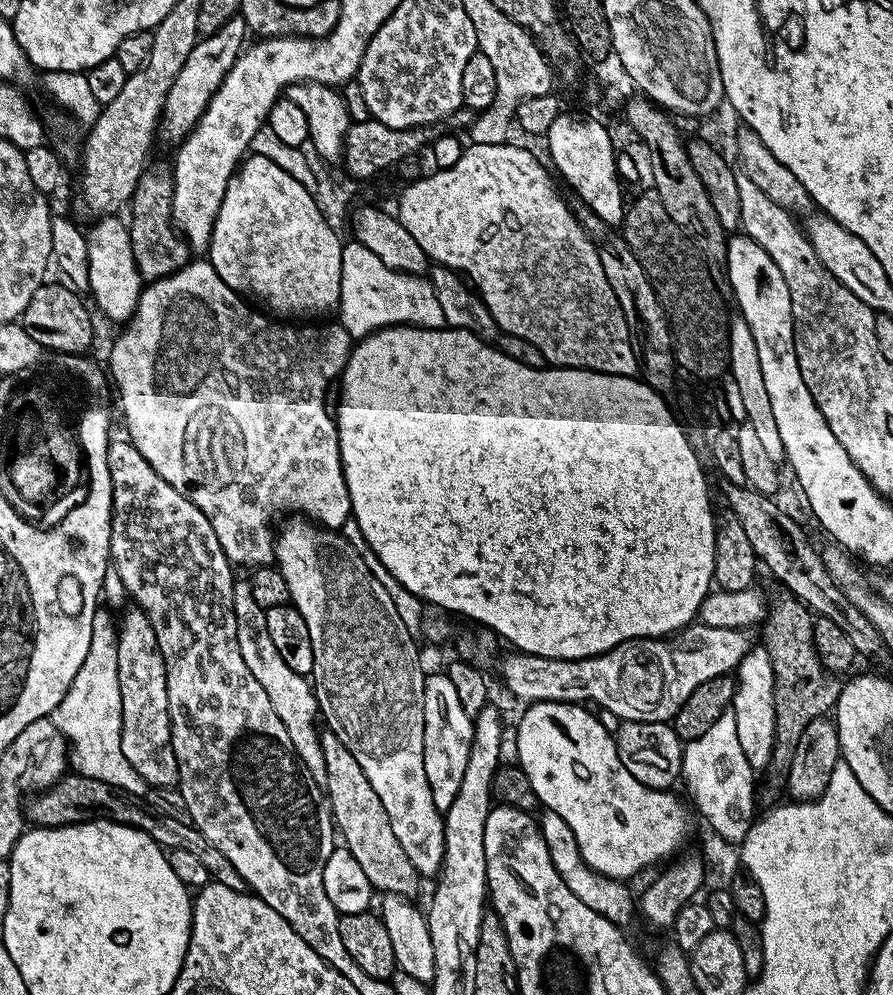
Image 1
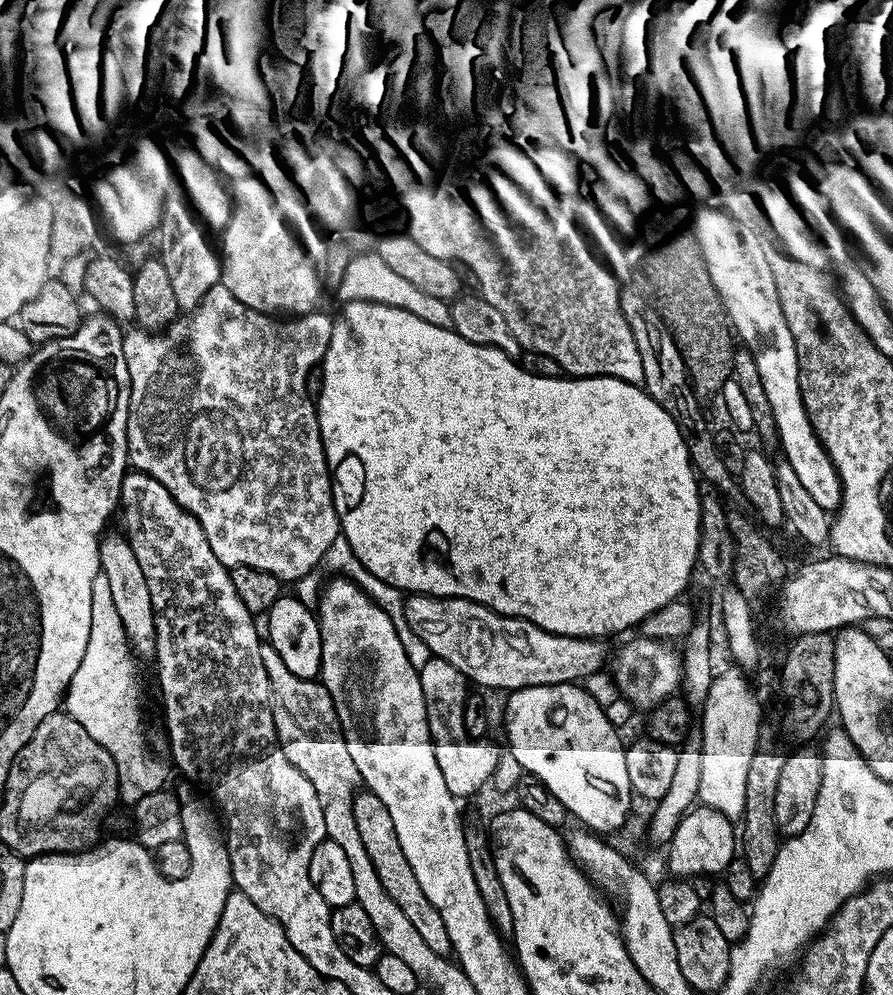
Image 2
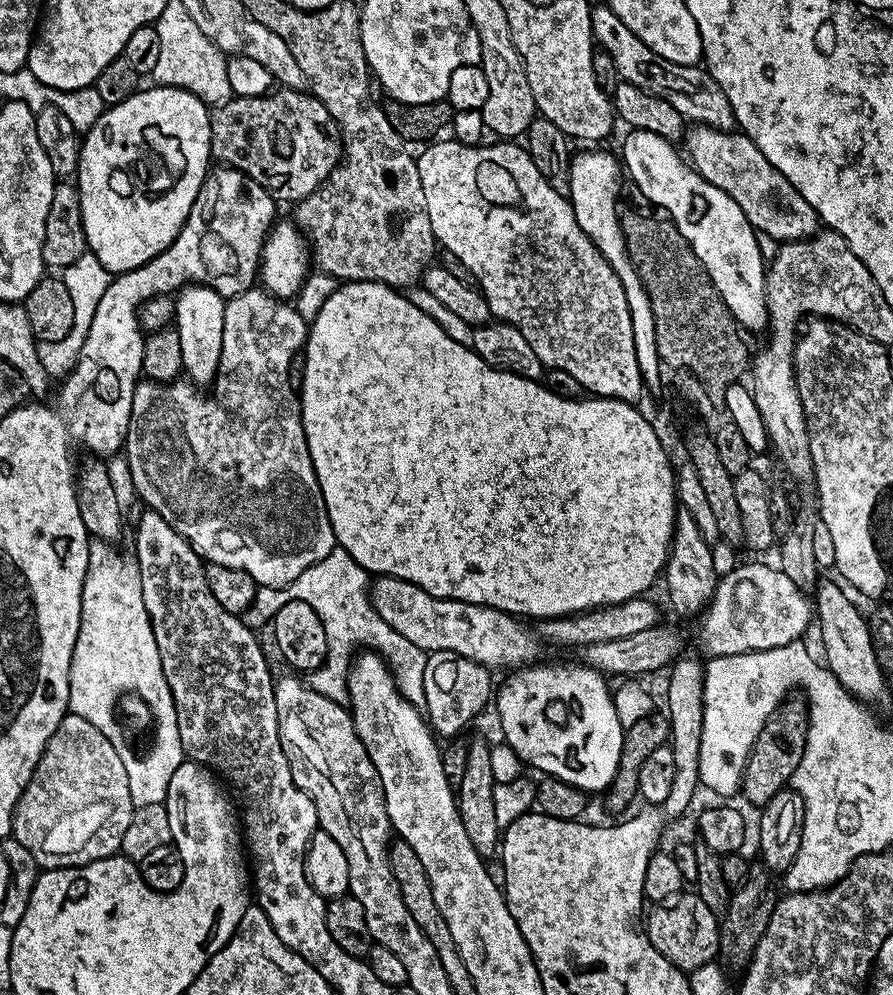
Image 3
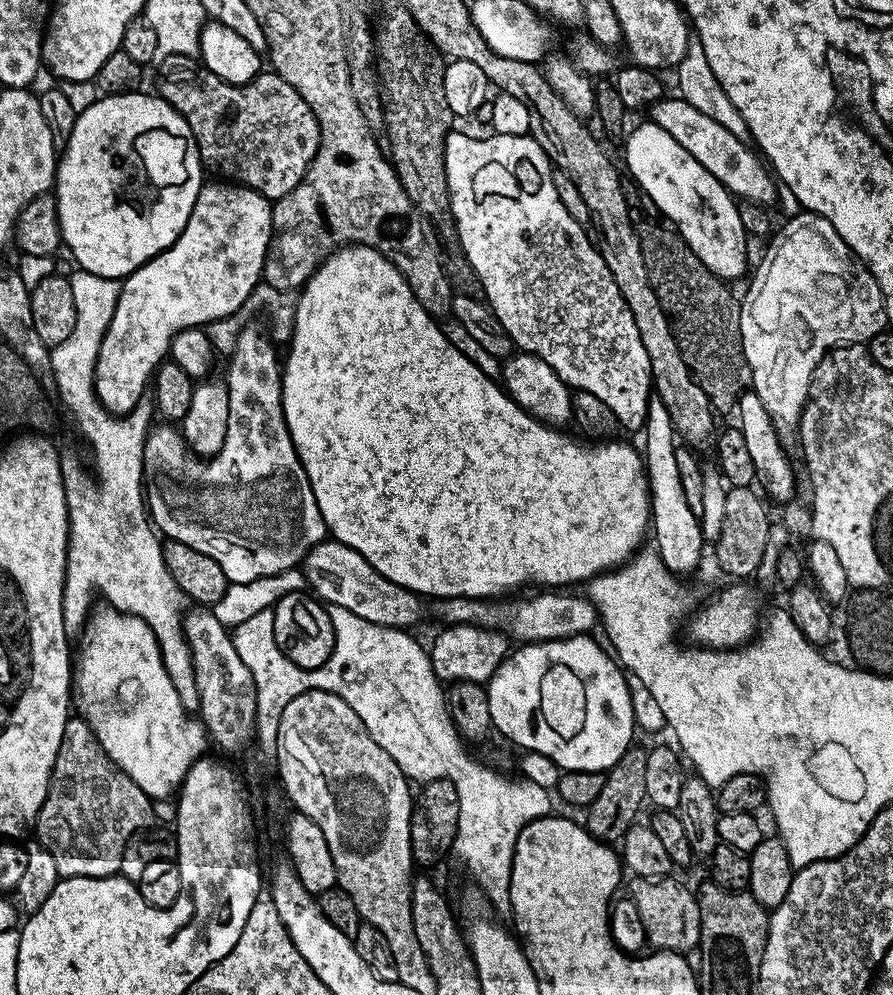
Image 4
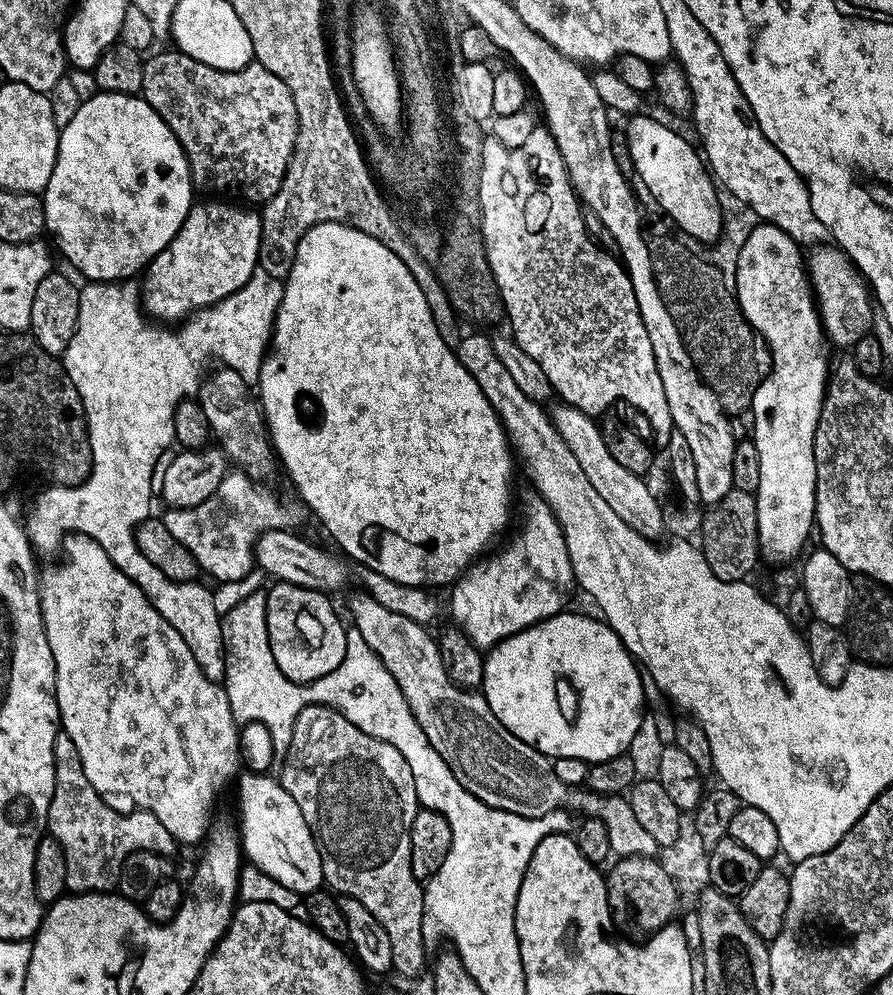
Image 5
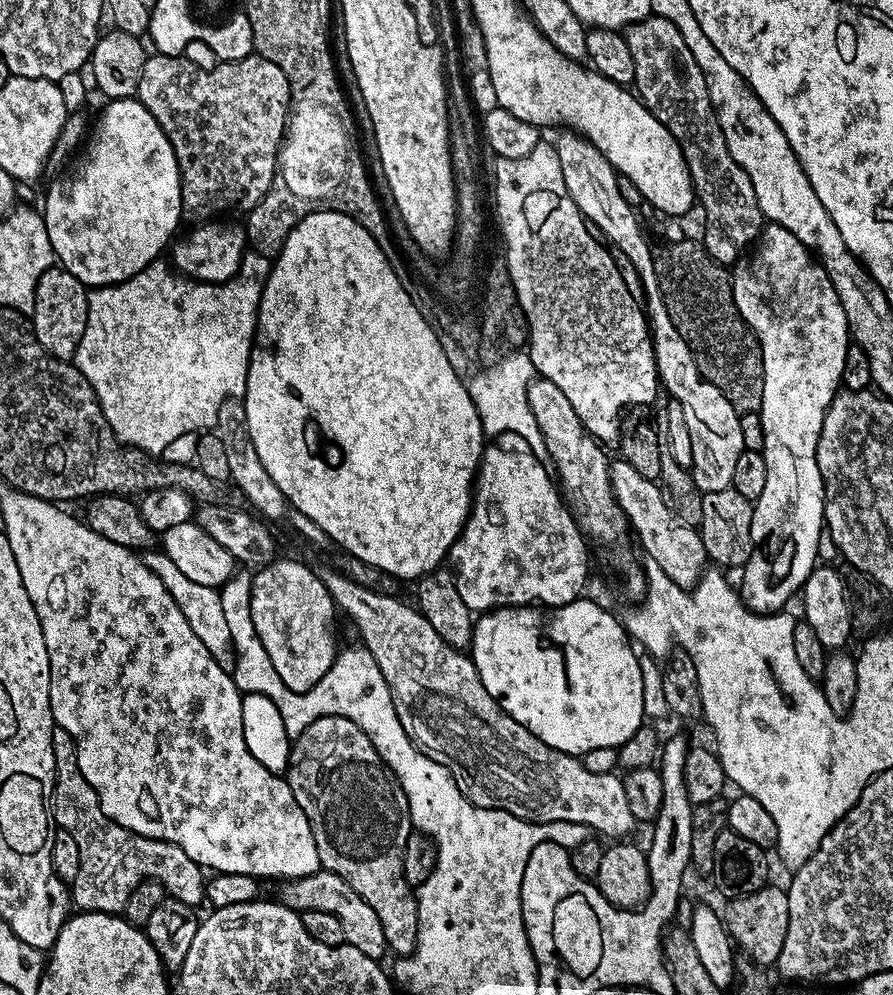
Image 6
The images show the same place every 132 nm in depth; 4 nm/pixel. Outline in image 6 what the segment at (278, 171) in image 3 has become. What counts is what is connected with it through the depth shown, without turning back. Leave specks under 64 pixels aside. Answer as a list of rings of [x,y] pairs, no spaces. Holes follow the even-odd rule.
[[[255,54],[241,60],[216,62],[213,63],[213,68],[199,68],[194,61],[184,59],[183,55],[149,55],[142,66],[142,78],[138,82],[138,90],[136,91],[140,103],[146,106],[146,110],[150,110],[150,114],[154,114],[158,126],[162,126],[162,130],[174,150],[174,158],[178,162],[178,170],[180,171],[180,203],[183,215],[187,219],[189,216],[190,219],[196,220],[192,222],[208,222],[213,218],[223,217],[220,216],[223,212],[246,214],[264,195],[272,191],[272,181],[277,179],[278,176],[280,146],[286,135],[286,125],[290,119],[288,104],[290,105],[292,100],[292,91],[288,85],[288,79],[286,74],[282,74],[282,70],[278,70],[278,66],[274,66],[274,62]]]

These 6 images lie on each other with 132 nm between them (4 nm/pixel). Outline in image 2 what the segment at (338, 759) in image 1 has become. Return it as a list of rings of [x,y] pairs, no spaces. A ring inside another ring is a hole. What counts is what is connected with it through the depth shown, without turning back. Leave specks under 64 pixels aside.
[[[367,790],[357,791],[352,805],[354,822],[358,822],[358,834],[362,837],[362,846],[366,846],[366,854],[370,854],[370,862],[374,862],[374,871],[378,873],[378,878],[382,878],[382,887],[386,889],[386,894],[390,894],[390,898],[394,898],[395,904],[402,909],[402,914],[410,918],[414,930],[418,930],[418,935],[426,942],[426,946],[430,946],[434,954],[448,956],[452,952],[450,934],[446,934],[442,914],[438,914],[438,910],[434,910],[434,905],[430,903],[430,898],[426,898],[426,893],[414,875],[414,869],[406,859],[406,854],[398,842],[398,833],[394,830],[394,821],[390,818],[390,810],[386,810],[378,794]]]

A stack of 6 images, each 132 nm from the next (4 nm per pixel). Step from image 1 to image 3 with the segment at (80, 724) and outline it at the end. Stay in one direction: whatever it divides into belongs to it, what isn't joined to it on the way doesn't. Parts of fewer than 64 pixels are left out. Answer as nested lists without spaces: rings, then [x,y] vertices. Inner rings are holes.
[[[93,539],[88,546],[80,625],[68,681],[68,712],[78,718],[86,718],[90,726],[98,726],[98,730],[110,738],[112,745],[120,749],[120,757],[130,778],[133,805],[163,804],[170,778],[174,778],[174,770],[178,770],[186,758],[178,738],[178,714],[162,670],[152,619],[146,614],[140,567],[135,555],[123,556],[116,546],[103,540]],[[125,694],[139,696],[154,717],[156,745],[145,756],[135,756],[124,745],[124,732],[120,729],[121,721],[118,719],[118,701]]]

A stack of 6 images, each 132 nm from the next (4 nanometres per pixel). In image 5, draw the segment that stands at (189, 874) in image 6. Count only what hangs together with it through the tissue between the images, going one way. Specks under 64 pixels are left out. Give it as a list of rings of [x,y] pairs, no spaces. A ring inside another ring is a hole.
[[[63,730],[57,731],[54,738],[54,794],[50,798],[48,807],[47,831],[62,846],[62,854],[66,854],[66,886],[69,893],[113,891],[120,883],[120,871],[126,858],[135,852],[157,852],[170,857],[177,855],[178,842],[172,837],[170,830],[166,830],[166,826],[162,826],[162,822],[154,818],[154,814],[143,810],[132,810],[129,816],[123,816],[120,810],[112,807],[111,810],[104,810],[110,816],[110,818],[104,816],[110,828],[116,828],[112,834],[112,838],[116,838],[116,848],[112,850],[112,854],[108,856],[90,854],[98,848],[88,846],[88,854],[80,850],[78,856],[76,846],[82,848],[82,844],[70,844],[70,822],[76,822],[76,828],[80,830],[80,838],[82,838],[82,808],[84,806],[90,808],[90,814],[92,808],[98,808],[100,812],[94,814],[102,814],[102,808],[109,803],[107,799],[98,802],[101,793],[90,794],[90,786],[86,784],[90,784],[90,778],[86,778],[86,770],[82,770],[82,762],[78,758],[78,750],[74,742],[70,742],[70,738]]]

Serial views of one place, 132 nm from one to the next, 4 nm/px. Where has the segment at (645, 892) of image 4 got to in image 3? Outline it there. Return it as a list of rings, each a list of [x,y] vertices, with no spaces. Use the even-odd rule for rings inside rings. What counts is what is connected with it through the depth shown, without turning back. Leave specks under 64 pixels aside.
[[[686,892],[671,902],[664,902],[653,908],[656,909],[652,913],[650,913],[651,911],[647,913],[647,916],[649,916],[648,928],[646,924],[646,935],[649,942],[654,946],[654,950],[658,950],[658,954],[662,954],[662,958],[671,962],[673,968],[678,968],[681,972],[690,974],[696,968],[706,966],[717,959],[720,950],[718,916],[711,912],[710,907],[706,906],[706,902],[699,895],[695,892]]]

